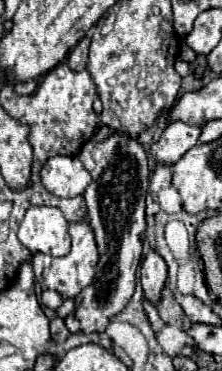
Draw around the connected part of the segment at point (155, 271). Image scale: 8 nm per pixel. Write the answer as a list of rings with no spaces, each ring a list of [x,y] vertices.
[[[149,249],[141,265],[141,285],[145,299],[155,307],[163,299],[161,291],[165,289],[165,281],[167,281],[167,265],[153,249]]]

